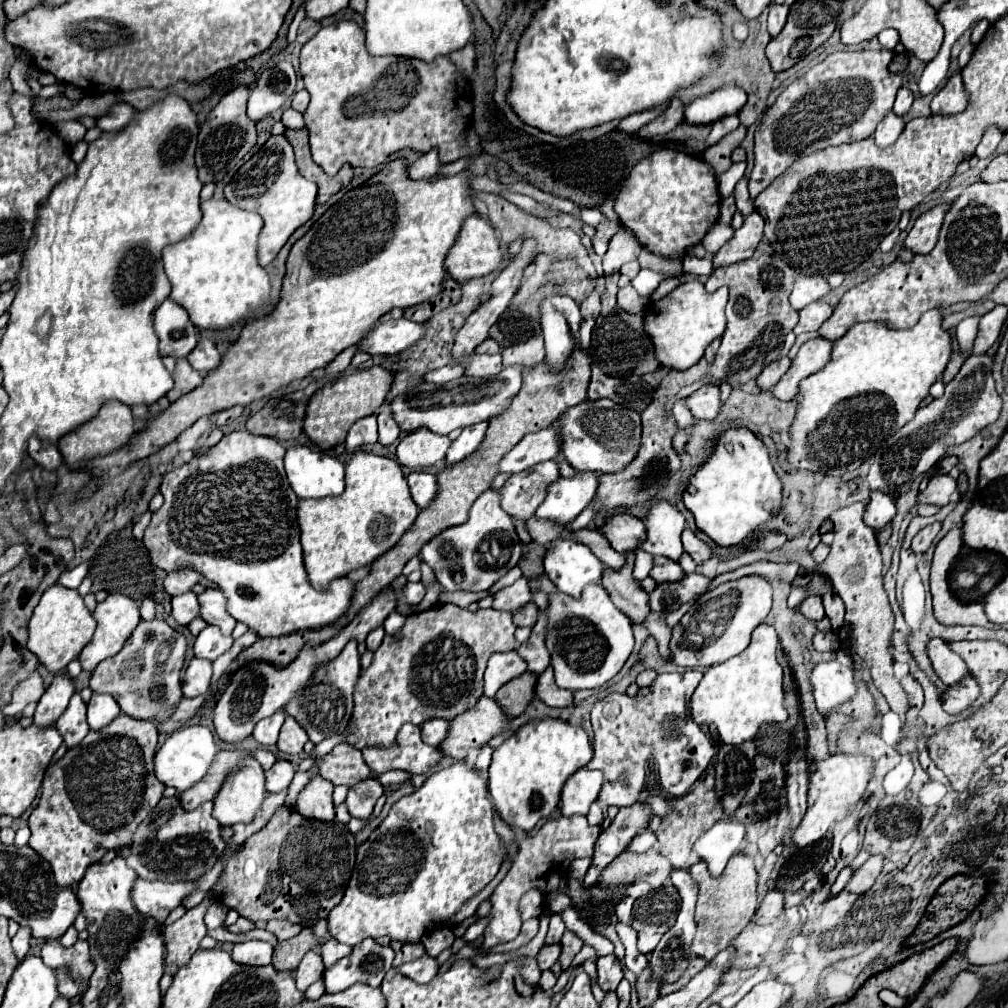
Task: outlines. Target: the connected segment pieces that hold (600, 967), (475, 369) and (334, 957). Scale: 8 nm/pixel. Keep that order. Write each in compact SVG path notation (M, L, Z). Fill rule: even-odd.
M605 955L597 959L597 973L599 973L599 987L603 991L615 991L619 981L623 979L621 963L615 955Z
M501 353L495 355L475 355L467 367L471 377L491 377L501 371Z
M329 939L323 943L323 951L321 951L321 957L323 957L323 963L325 967L331 967L333 963L337 963L339 959L343 959L345 955L351 953L351 947L349 945L343 945L339 943L337 939Z

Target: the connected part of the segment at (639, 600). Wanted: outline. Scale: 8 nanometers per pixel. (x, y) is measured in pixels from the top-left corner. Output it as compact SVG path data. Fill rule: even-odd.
M627 553L627 567L623 571L607 569L603 573L603 587L611 595L617 609L621 609L633 623L643 625L645 619L651 615L649 595L633 577L633 557L635 553Z

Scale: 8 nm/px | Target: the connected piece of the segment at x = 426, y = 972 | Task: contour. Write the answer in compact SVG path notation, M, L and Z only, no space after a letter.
M421 957L421 959L415 959L411 963L403 963L397 967L397 971L401 975L407 975L409 979L413 979L415 983L429 983L435 973L437 973L437 961L433 957Z

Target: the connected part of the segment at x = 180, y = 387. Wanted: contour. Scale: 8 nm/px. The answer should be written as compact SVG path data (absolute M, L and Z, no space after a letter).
M179 359L179 361L177 361L177 369L175 369L175 373L173 373L173 379L175 379L175 387L167 393L167 399L169 399L169 401L177 401L181 395L187 395L189 391L197 389L197 387L203 383L205 375L199 373L199 371L195 371L195 369L189 365L187 359Z

